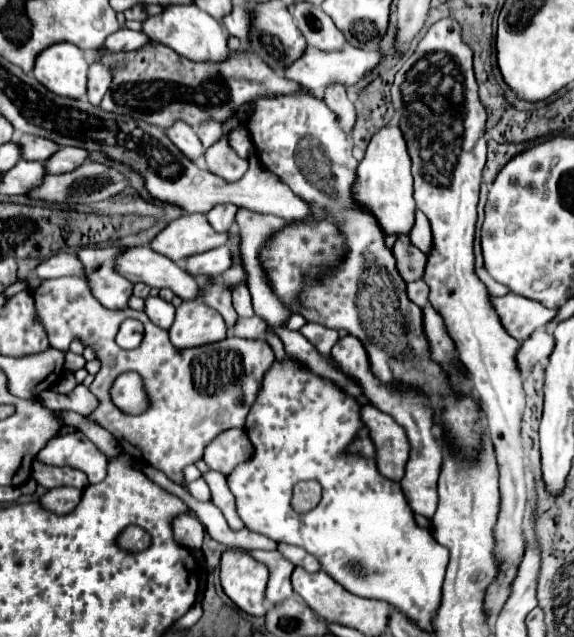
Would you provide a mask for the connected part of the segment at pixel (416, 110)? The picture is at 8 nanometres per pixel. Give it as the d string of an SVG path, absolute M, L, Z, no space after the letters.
M440 19L434 23L424 39L418 43L416 51L406 59L406 63L396 73L392 85L392 103L400 115L400 129L404 131L408 151L412 157L414 175L414 201L416 207L428 217L432 227L432 251L428 255L424 281L430 287L430 303L442 315L446 331L458 349L460 361L466 365L474 391L480 395L484 405L488 435L494 445L494 455L500 471L500 513L494 527L494 559L498 561L498 575L494 583L486 589L484 613L492 621L510 595L510 585L514 581L518 563L522 561L526 549L524 537L524 515L528 505L528 485L526 485L526 455L522 447L522 413L524 413L524 389L522 377L516 363L516 353L520 341L510 337L502 327L498 313L490 307L490 293L486 285L478 279L474 271L474 227L476 227L476 205L480 193L482 169L486 163L486 109L478 97L478 83L472 69L472 49L462 41L462 27L456 19Z

